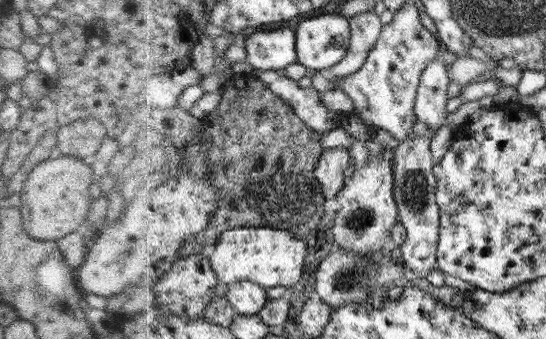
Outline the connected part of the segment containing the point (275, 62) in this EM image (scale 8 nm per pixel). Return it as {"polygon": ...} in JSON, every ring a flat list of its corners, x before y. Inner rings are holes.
{"polygon":[[290,27,253,33,246,41,248,59,256,70,286,69,299,61,298,33]]}

